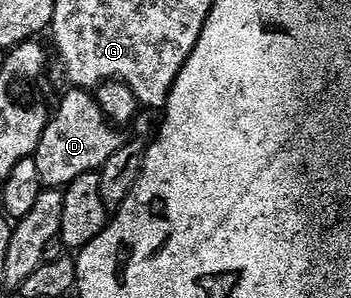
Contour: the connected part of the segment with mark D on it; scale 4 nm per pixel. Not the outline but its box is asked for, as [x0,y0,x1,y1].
[34,87,125,190]

